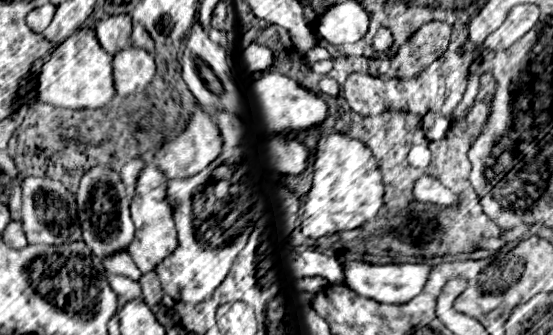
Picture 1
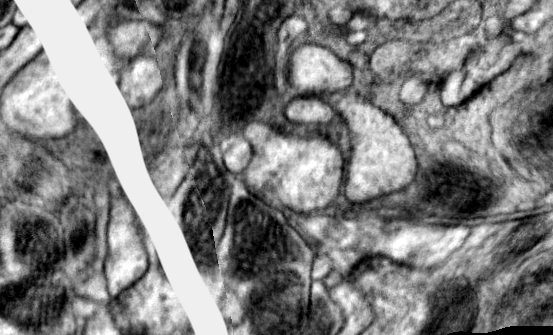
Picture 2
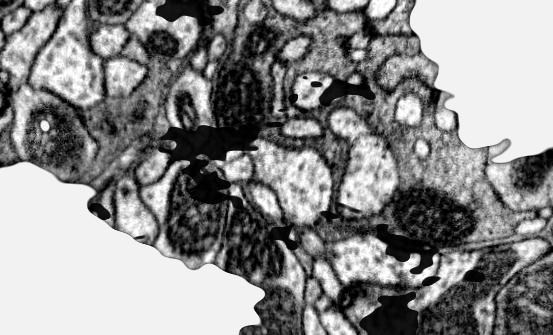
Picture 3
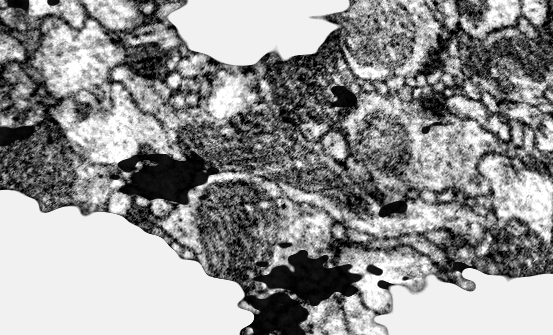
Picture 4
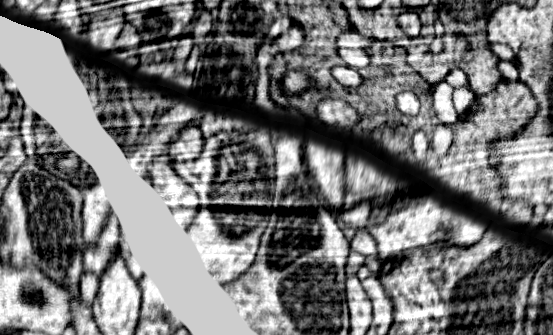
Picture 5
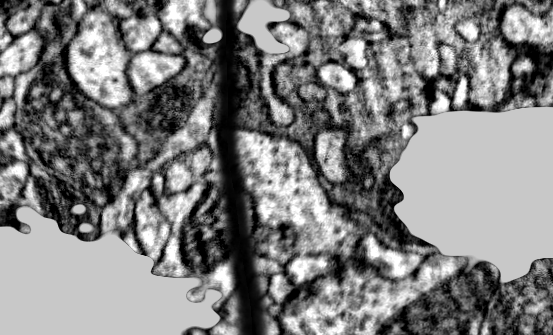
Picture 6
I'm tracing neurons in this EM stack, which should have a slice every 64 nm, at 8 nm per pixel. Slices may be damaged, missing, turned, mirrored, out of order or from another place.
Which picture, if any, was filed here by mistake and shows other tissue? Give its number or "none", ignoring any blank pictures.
4

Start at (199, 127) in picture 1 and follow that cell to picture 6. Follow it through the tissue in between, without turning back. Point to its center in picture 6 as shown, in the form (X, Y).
(179, 178)

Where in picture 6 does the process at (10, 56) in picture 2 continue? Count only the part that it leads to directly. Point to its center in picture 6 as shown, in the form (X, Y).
(24, 51)

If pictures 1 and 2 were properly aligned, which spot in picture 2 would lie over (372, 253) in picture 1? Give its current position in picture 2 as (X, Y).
(419, 219)

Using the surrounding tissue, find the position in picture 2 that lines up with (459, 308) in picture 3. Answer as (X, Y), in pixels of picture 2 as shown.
(466, 285)

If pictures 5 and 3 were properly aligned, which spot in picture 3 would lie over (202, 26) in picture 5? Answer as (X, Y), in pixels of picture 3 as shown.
(216, 50)

